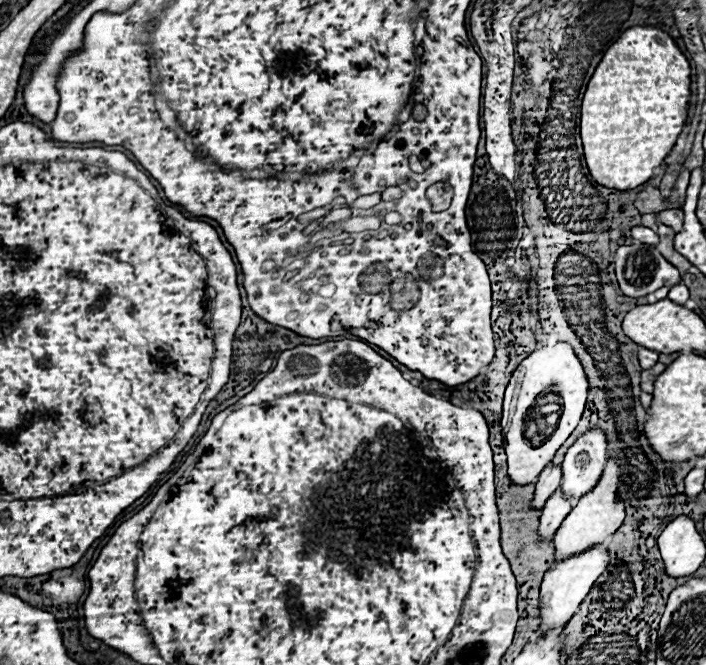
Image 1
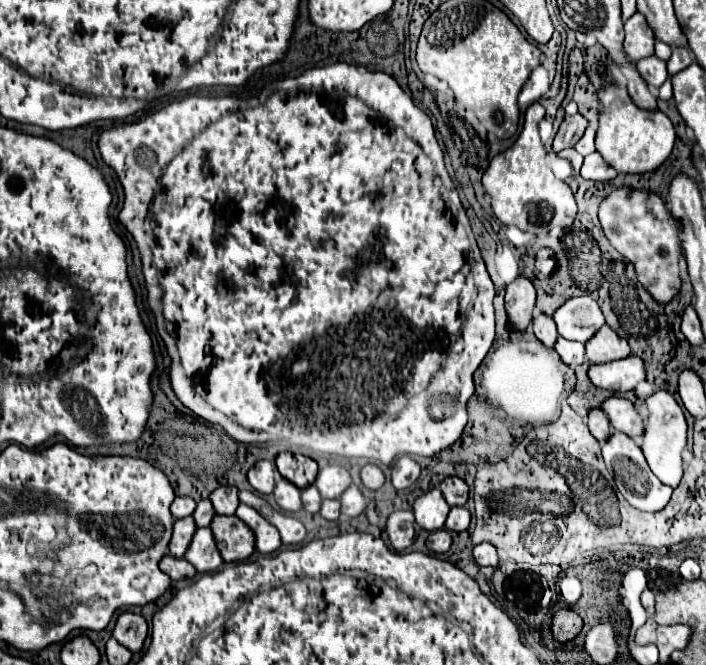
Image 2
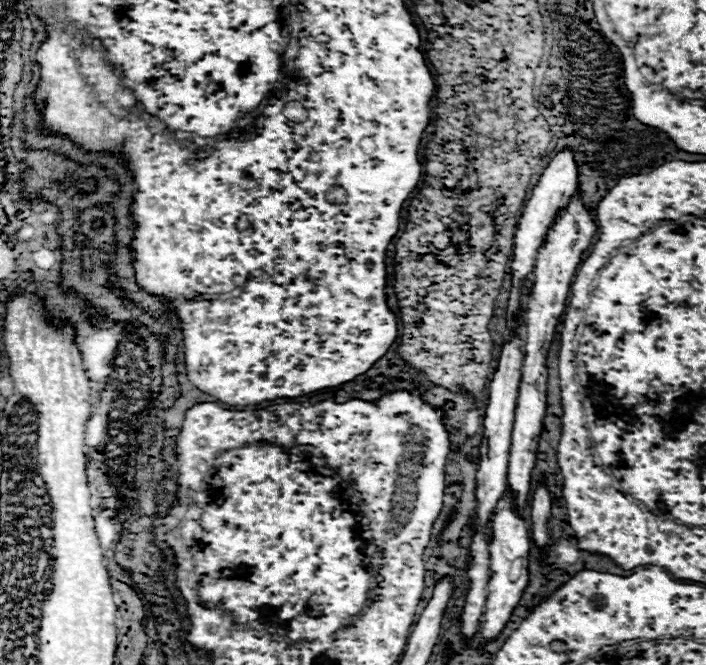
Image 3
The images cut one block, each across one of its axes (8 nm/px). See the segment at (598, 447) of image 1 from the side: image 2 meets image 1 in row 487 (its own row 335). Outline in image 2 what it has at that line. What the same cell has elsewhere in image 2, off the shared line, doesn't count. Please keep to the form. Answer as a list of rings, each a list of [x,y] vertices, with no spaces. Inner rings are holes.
[[[590,296],[570,298],[554,312],[552,318],[558,326],[558,334],[576,342],[588,342],[604,326],[600,306]]]

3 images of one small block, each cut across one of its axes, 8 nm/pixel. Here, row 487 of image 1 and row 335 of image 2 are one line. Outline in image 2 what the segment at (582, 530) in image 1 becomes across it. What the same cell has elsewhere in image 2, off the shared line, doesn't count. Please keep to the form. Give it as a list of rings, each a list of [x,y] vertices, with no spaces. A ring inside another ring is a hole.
[[[602,326],[594,338],[585,343],[585,356],[590,364],[603,364],[630,356],[630,346],[624,338]]]

